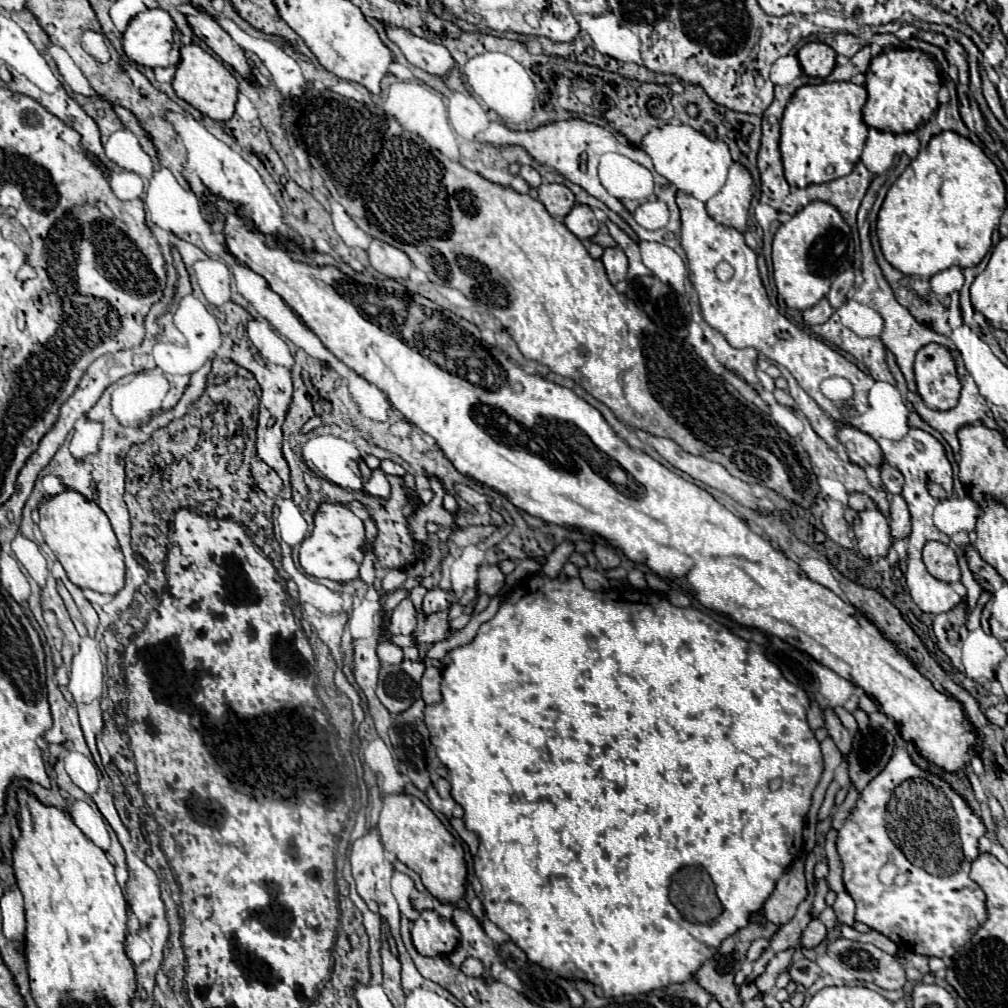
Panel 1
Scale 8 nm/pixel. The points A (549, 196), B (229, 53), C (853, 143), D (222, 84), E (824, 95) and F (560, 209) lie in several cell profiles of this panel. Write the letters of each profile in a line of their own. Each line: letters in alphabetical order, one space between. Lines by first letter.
A F
B
C E
D

